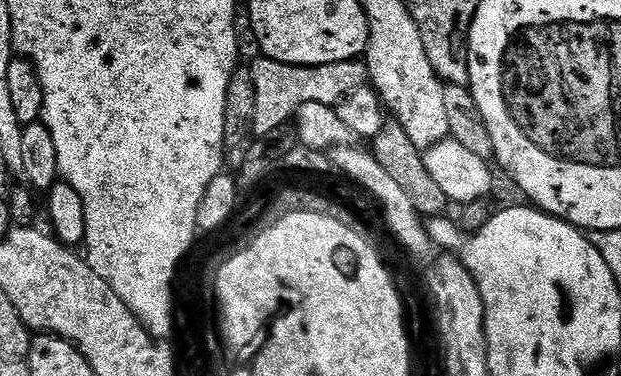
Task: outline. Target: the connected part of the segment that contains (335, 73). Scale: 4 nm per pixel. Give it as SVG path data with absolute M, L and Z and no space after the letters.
M257 57L257 60L251 63L251 70L255 81L253 135L257 137L282 130L288 124L285 122L288 119L290 122L296 116L298 109L308 103L336 108L337 104L343 101L343 97L347 97L347 93L355 93L355 89L366 86L367 83L367 68L361 61L300 67Z

